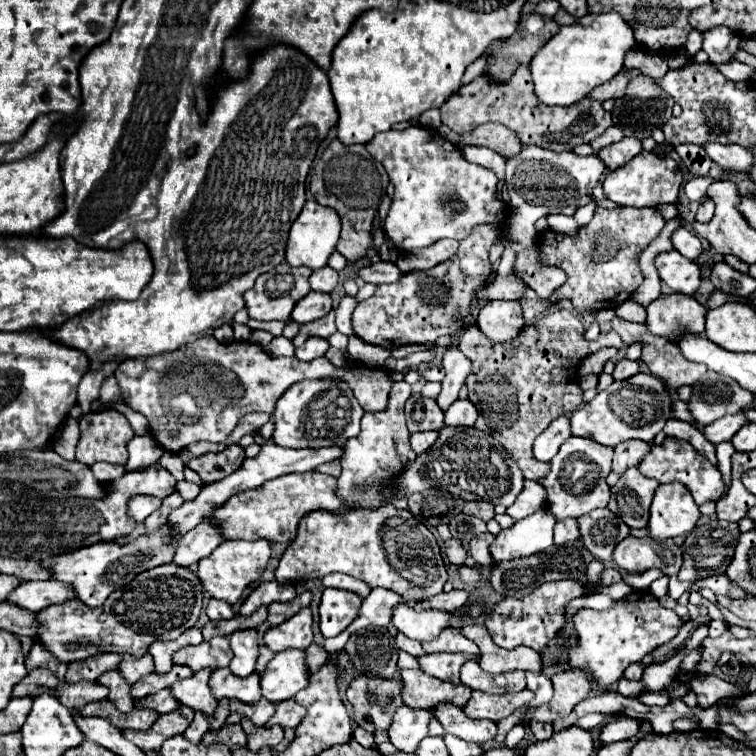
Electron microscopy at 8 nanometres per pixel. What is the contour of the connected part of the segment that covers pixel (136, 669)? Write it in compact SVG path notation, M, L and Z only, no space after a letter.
M146 653L144 657L132 657L132 655L122 655L122 661L118 665L118 673L122 673L122 677L134 685L138 679L142 679L144 675L154 671L154 661L152 657Z

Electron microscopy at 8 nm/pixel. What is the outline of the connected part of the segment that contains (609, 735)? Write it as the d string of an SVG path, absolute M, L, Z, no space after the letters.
M618 717L612 723L608 723L602 731L600 731L600 741L602 743L616 743L616 741L626 741L636 737L640 731L640 725L636 719L630 717Z

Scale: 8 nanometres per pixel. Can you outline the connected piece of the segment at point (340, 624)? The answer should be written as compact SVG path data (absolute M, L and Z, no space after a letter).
M324 589L320 603L320 631L324 637L336 637L358 615L362 599L350 591Z

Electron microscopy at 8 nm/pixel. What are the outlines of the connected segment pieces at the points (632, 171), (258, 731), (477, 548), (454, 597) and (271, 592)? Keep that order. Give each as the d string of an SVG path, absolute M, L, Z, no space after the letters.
M642 151L624 167L606 175L602 187L606 199L628 207L656 207L660 203L676 203L682 185L682 175L676 171L676 161L670 157L656 157L652 151Z
M244 719L240 725L242 725L244 733L248 735L248 745L246 747L250 751L260 751L262 747L276 747L284 737L280 725L274 725L274 727L266 729L266 727L252 725L252 721L248 721L248 719Z
M482 533L482 535L478 535L470 541L470 553L480 565L490 565L492 563L492 555L488 551L492 541L494 541L494 535L490 535L490 533Z
M452 591L452 593L436 595L434 599L428 599L428 601L420 601L414 605L414 609L422 611L422 609L434 607L434 609L442 609L442 611L456 611L466 605L466 599L468 599L466 591Z
M272 581L272 583L262 583L260 587L256 587L252 593L250 593L250 597L242 603L242 607L240 607L240 615L244 615L244 617L248 617L248 615L252 615L258 607L262 607L262 605L270 605L270 603L288 603L288 601L292 601L296 597L296 589L294 589L294 585L282 585L282 583L276 583L276 581Z

